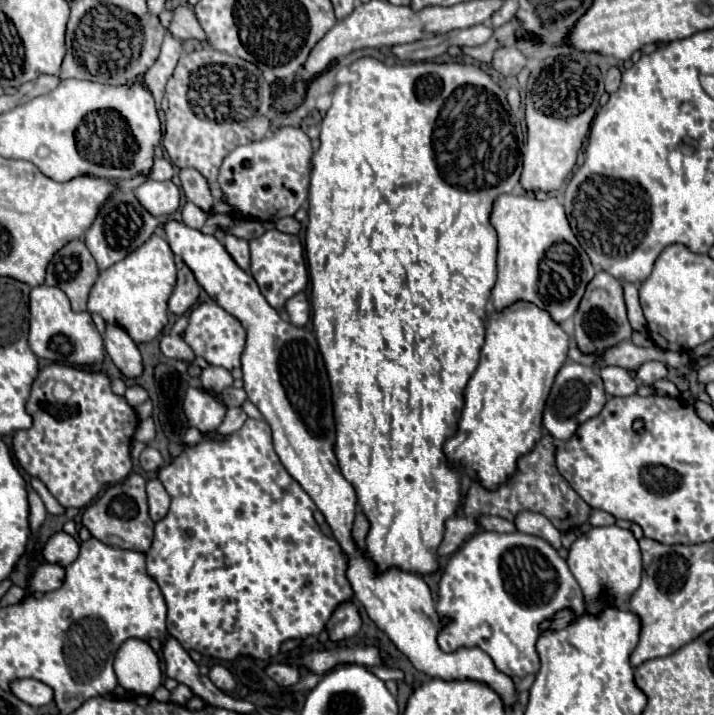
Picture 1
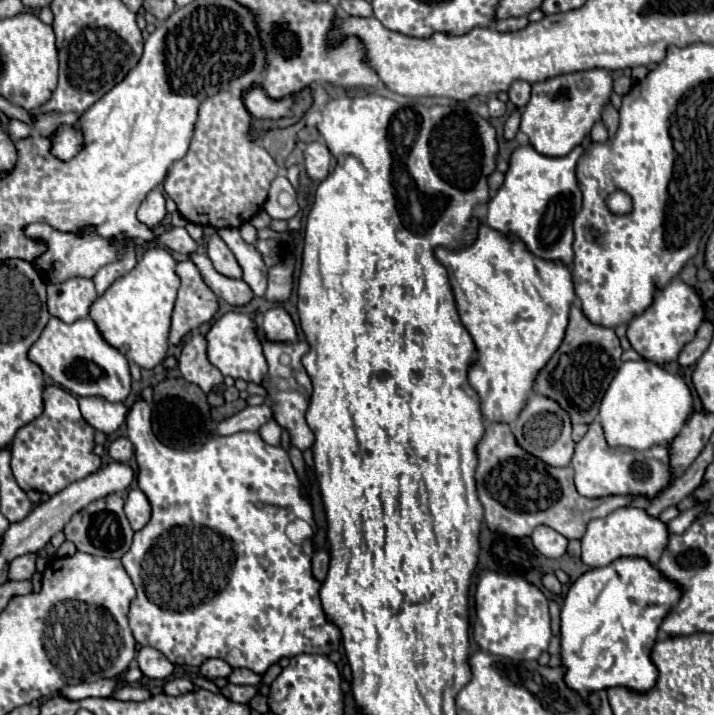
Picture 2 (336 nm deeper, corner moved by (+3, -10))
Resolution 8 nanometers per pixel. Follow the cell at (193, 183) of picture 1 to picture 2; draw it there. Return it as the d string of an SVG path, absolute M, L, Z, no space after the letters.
M204 228L204 232L210 234L210 242L208 242L208 258L212 260L214 268L228 278L242 278L242 268L238 264L238 260L234 258L232 250L222 242L222 238L218 238L214 228Z

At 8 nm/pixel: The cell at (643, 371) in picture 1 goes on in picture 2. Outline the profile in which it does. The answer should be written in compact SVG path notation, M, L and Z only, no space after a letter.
M628 360L618 368L618 374L610 382L602 404L600 424L604 428L606 442L610 446L622 446L632 450L648 450L672 442L688 416L692 414L692 394L686 382L668 372L666 368L648 360Z

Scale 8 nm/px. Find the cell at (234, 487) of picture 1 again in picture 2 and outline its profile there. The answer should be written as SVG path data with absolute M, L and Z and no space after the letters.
M138 400L130 408L128 418L126 418L128 438L134 444L134 454L136 454L136 462L138 462L138 474L136 474L138 488L146 494L146 498L152 506L150 522L142 530L134 532L132 546L122 556L122 564L136 586L136 598L130 602L130 612L128 612L130 628L132 628L136 642L140 646L152 646L152 648L160 650L172 664L200 666L208 658L222 658L232 668L248 668L256 674L264 674L272 664L276 664L284 656L292 658L298 654L330 654L330 652L338 650L340 630L332 622L326 620L326 614L324 614L324 610L320 606L320 598L318 598L320 582L310 574L312 540L304 540L302 544L292 544L290 538L286 536L286 526L296 518L302 518L308 524L314 524L312 506L300 494L300 488L298 488L300 480L292 468L288 452L282 446L270 446L266 442L262 444L262 438L256 432L236 432L232 436L216 436L216 438L208 440L196 452L178 452L178 450L172 450L172 448L164 446L162 442L158 442L158 438L152 434L150 414L152 414L150 406L144 400Z

